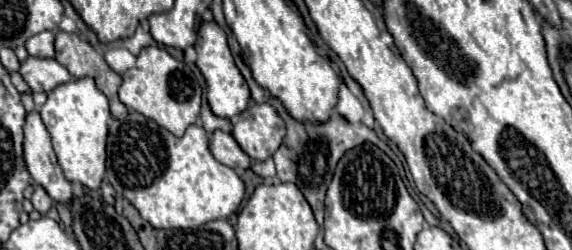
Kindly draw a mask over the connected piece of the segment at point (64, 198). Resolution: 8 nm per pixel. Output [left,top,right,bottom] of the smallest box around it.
[24,113,72,207]

